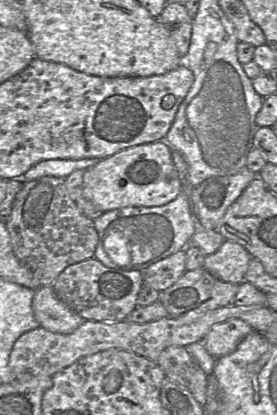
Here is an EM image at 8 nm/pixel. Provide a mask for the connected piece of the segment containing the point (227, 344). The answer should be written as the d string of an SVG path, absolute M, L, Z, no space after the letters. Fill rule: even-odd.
M232 318L215 324L205 336L203 344L209 355L219 359L234 352L239 343L252 331L243 320Z

